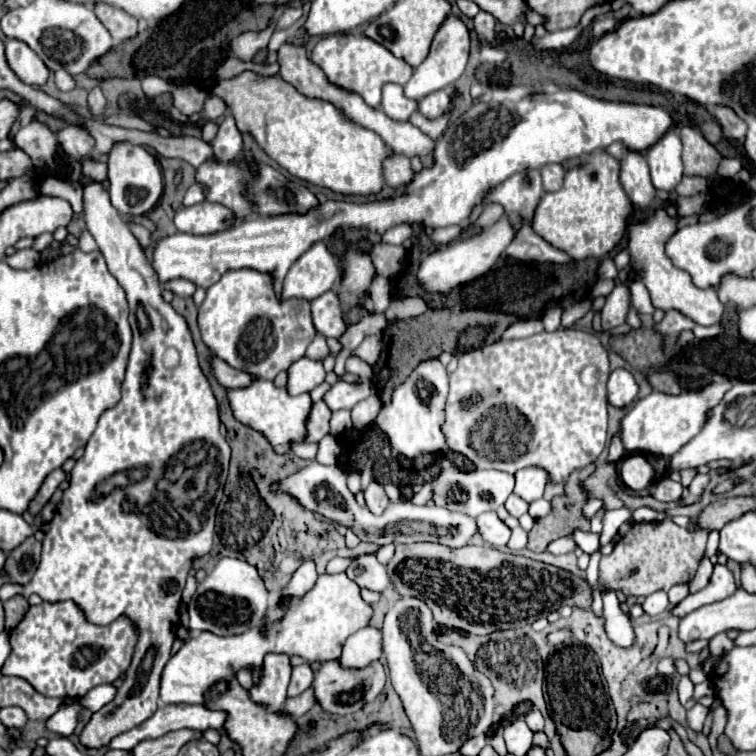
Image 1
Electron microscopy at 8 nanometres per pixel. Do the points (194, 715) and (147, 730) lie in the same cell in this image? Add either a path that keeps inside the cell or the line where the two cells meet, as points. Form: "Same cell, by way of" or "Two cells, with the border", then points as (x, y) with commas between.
Same cell, by way of (171, 718)

